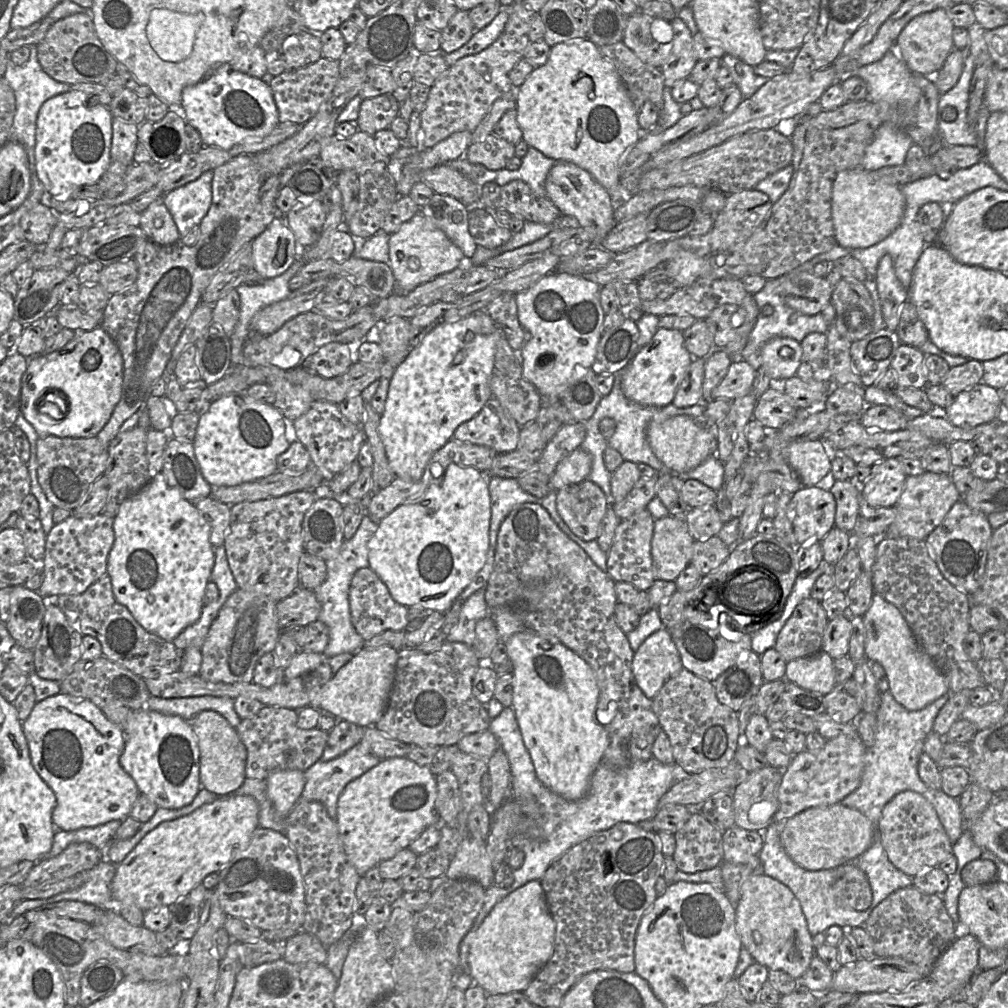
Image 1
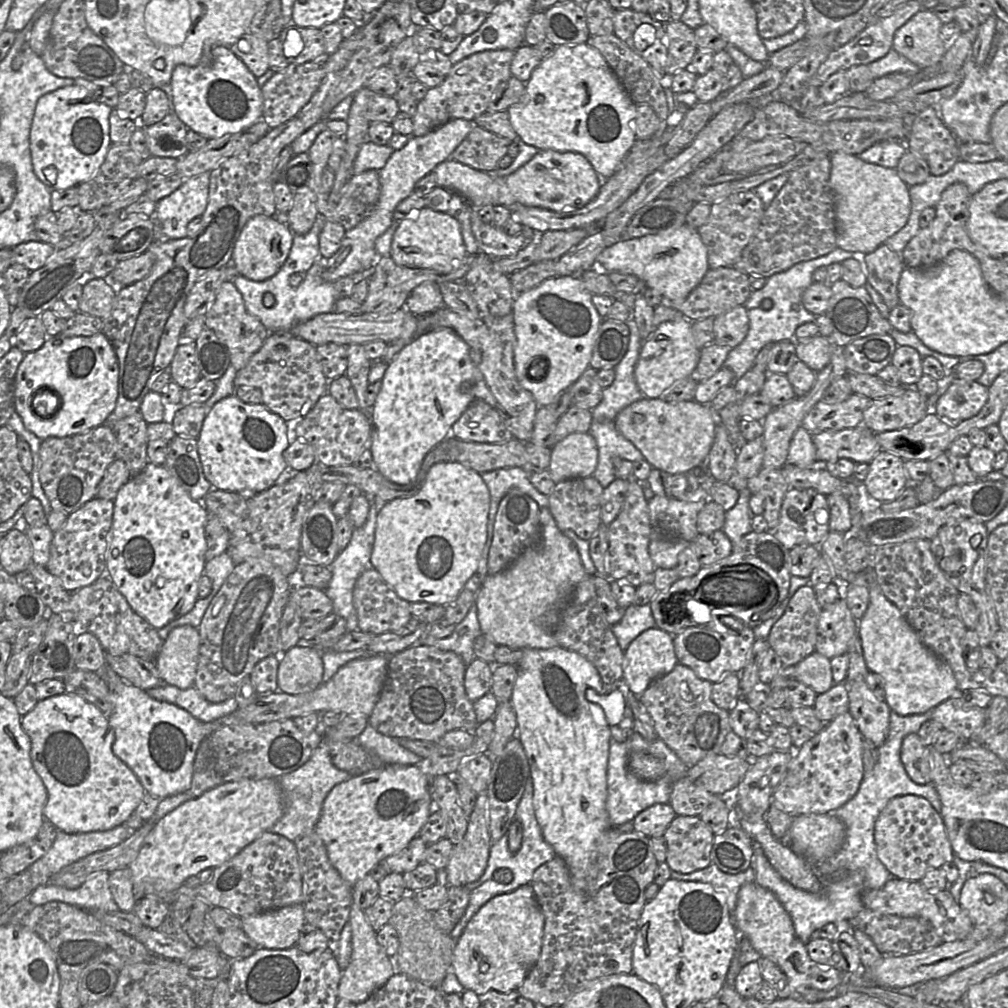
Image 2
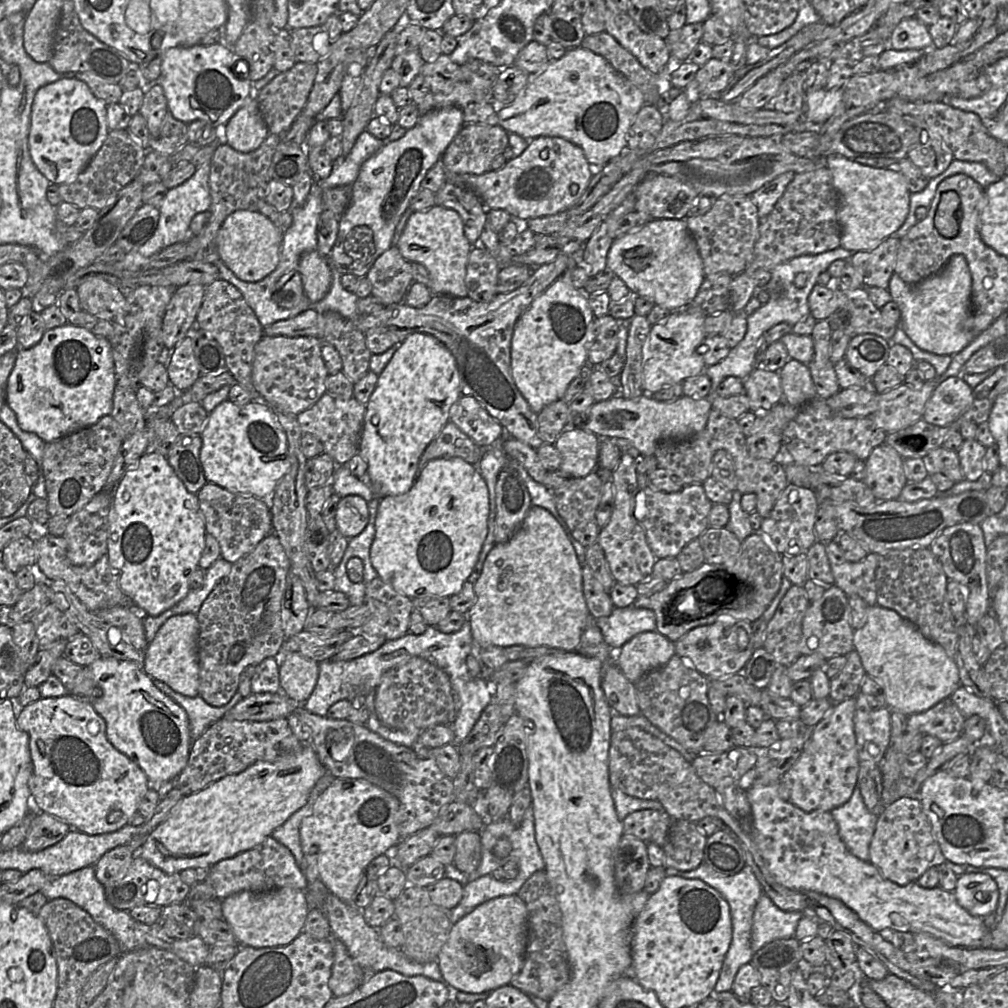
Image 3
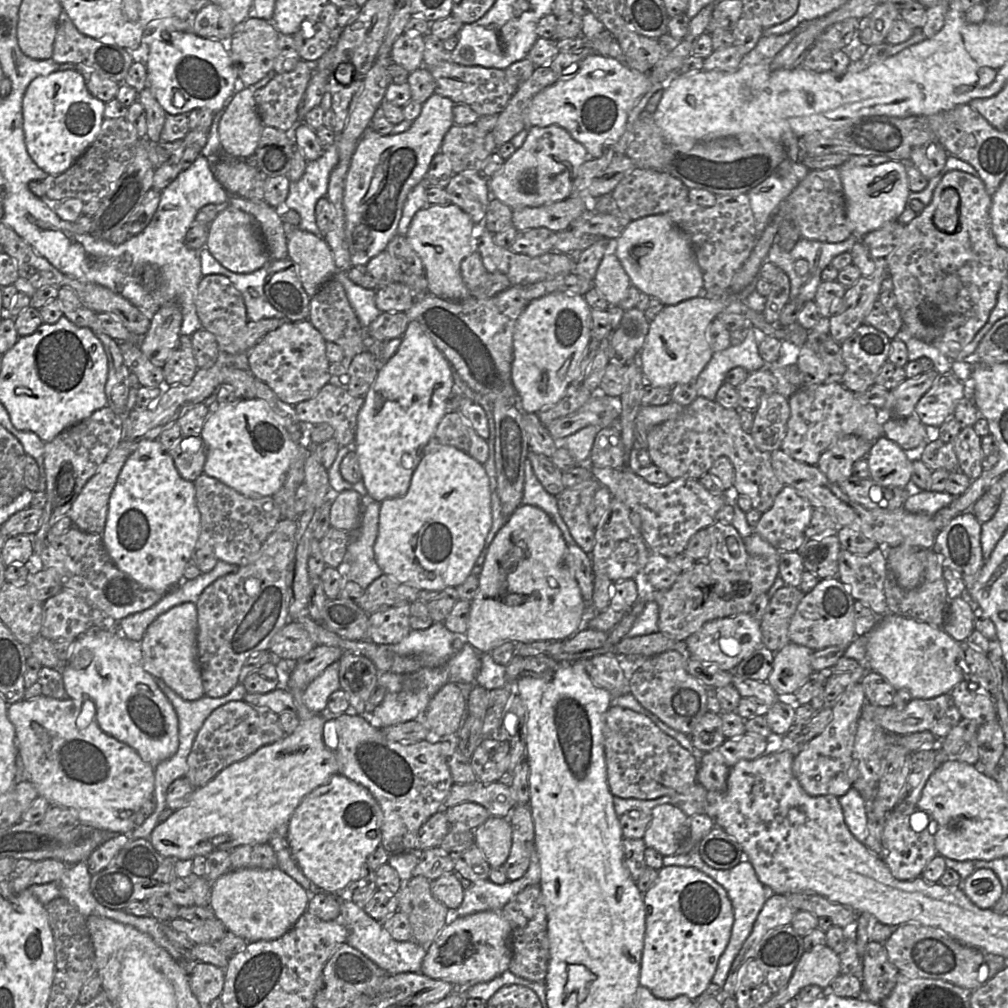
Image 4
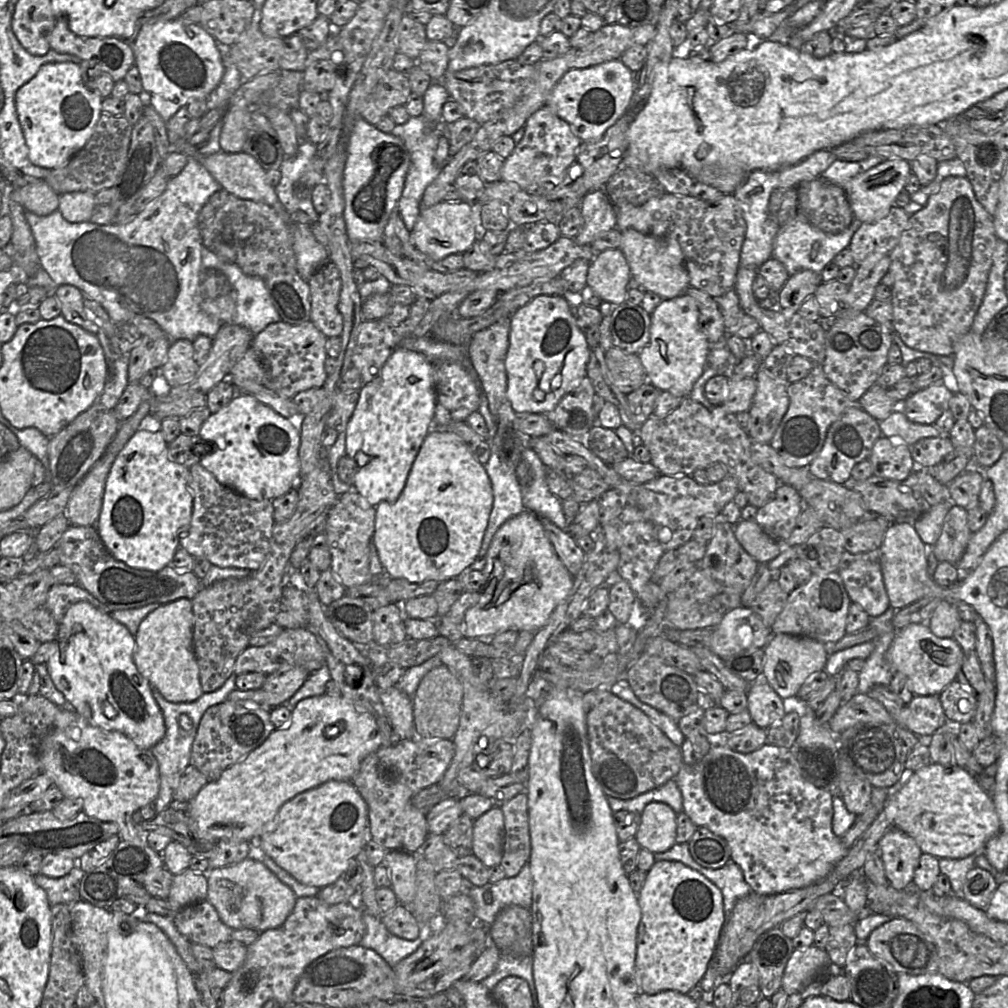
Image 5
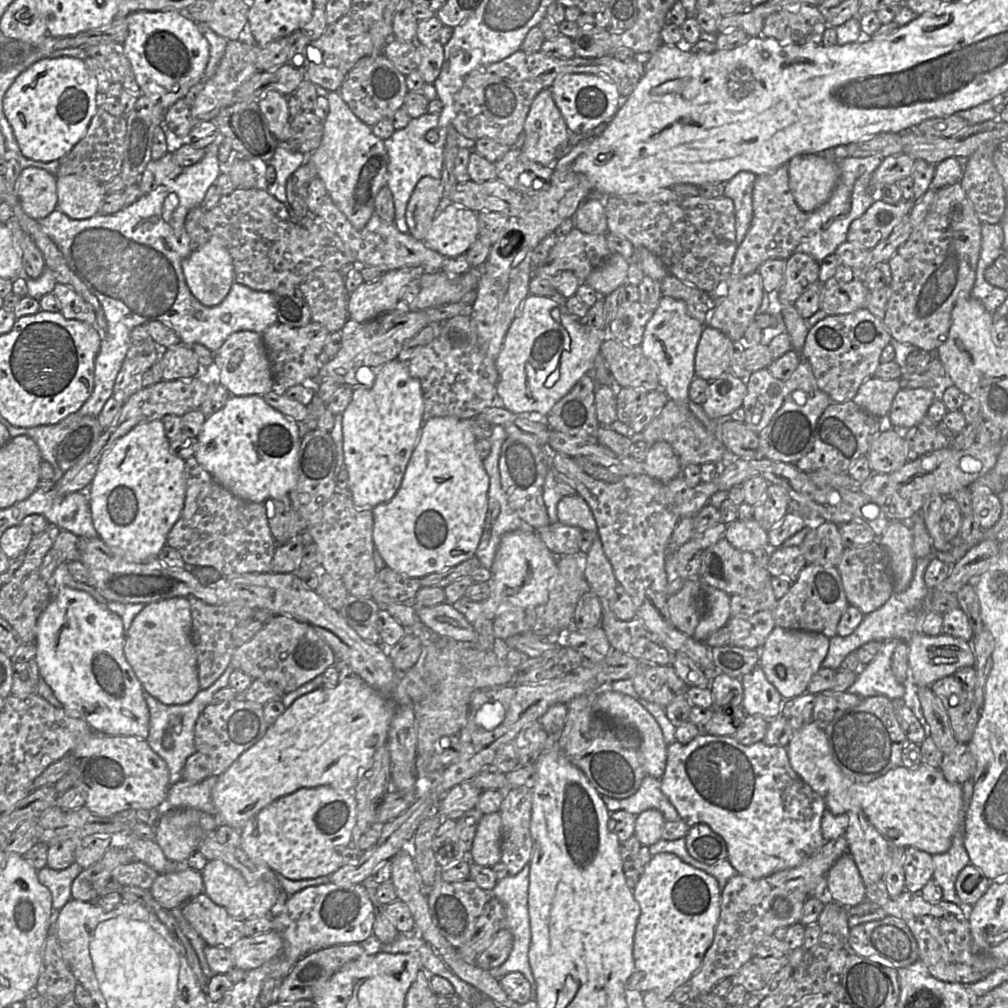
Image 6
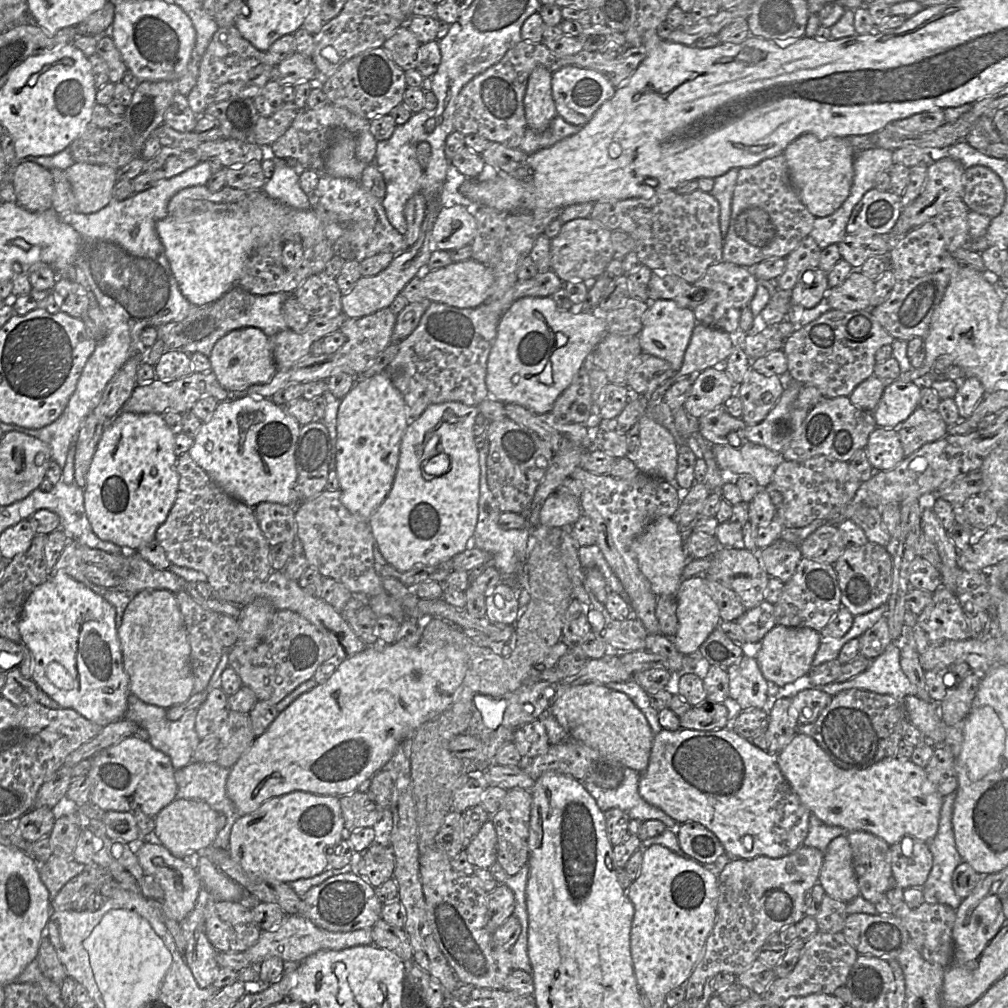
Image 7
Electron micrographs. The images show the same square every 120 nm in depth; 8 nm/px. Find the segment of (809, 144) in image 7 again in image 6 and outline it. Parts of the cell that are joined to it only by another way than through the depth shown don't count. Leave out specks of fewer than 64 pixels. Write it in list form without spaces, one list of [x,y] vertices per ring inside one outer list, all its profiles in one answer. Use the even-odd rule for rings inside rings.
[[[801,154],[787,164],[789,187],[807,214],[826,203],[839,180],[837,161],[822,154]]]

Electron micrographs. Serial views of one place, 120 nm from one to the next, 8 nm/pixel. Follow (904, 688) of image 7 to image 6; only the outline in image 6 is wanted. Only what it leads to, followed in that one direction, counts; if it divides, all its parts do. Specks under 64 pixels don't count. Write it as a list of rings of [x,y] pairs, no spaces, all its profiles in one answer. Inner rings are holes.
[[[896,640],[885,641],[876,657],[861,667],[856,680],[846,692],[862,698],[885,696],[892,701],[902,701],[907,688],[897,681],[891,667],[896,643]]]

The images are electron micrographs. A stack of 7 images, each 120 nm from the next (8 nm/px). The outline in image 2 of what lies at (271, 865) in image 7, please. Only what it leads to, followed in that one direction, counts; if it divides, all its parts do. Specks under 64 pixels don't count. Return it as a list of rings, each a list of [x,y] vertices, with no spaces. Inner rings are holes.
[[[386,764],[367,773],[353,776],[335,785],[326,796],[314,831],[322,839],[331,864],[350,886],[363,879],[370,870],[389,856],[402,850],[419,831],[431,814],[428,777],[416,766]],[[352,902],[349,916],[352,932],[352,955],[349,965],[342,971],[338,985],[338,998],[353,1003],[367,1000],[397,971],[393,958],[386,955],[376,940],[376,931],[366,921],[364,911]]]

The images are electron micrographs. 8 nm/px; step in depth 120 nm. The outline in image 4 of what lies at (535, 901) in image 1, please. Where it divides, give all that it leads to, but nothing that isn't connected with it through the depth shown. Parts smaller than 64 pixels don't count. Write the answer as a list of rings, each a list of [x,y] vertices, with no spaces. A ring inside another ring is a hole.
[[[483,911],[468,916],[454,916],[435,940],[427,946],[421,973],[454,986],[472,986],[488,982],[511,963],[511,926],[501,911]]]

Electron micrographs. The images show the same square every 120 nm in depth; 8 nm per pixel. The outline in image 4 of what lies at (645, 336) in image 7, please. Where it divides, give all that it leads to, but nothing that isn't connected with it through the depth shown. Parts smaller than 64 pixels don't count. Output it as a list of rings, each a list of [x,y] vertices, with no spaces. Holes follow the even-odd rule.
[[[703,293],[676,305],[664,306],[650,321],[649,332],[640,352],[641,370],[646,383],[653,387],[672,388],[677,384],[695,382],[713,355],[707,340],[707,328],[725,309],[744,316],[759,336],[786,340],[784,327],[767,323],[763,314],[751,310],[745,302],[735,298],[728,298],[727,301],[711,300]]]

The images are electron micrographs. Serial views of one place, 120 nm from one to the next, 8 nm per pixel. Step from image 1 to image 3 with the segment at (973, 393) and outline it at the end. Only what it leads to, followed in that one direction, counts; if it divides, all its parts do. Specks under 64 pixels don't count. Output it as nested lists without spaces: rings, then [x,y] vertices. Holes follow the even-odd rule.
[[[951,376],[933,390],[922,419],[937,426],[948,425],[961,417],[972,402],[973,388],[962,378]]]

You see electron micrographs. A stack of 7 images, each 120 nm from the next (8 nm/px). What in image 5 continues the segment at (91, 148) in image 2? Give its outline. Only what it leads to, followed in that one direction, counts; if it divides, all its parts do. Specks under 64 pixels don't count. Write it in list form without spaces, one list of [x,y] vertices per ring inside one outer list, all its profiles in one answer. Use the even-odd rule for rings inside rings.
[[[60,62],[41,66],[37,74],[15,95],[16,111],[30,161],[48,169],[60,168],[68,163],[91,138],[103,113],[102,100],[85,86],[78,64]]]

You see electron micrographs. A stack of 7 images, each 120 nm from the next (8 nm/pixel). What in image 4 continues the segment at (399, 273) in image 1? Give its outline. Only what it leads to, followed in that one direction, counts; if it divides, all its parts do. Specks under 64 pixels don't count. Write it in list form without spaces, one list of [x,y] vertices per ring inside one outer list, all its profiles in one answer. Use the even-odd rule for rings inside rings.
[[[448,203],[426,205],[413,217],[407,241],[423,262],[428,282],[428,293],[451,301],[462,301],[470,296],[463,282],[460,265],[474,250],[474,236],[478,227],[460,207]]]

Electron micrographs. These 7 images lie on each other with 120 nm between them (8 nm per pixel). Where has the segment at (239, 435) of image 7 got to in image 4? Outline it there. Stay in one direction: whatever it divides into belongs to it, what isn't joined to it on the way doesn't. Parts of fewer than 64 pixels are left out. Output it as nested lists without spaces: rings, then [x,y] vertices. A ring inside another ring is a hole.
[[[242,398],[236,403],[211,408],[200,437],[205,446],[204,473],[250,498],[273,497],[297,458],[297,443],[262,399]]]

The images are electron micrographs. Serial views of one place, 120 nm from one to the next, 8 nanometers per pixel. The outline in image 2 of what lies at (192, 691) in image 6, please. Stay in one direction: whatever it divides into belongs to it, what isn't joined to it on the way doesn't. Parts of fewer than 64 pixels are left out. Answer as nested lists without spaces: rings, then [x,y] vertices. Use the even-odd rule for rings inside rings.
[[[191,625],[174,628],[155,658],[162,680],[179,689],[194,686],[199,660],[200,633]]]

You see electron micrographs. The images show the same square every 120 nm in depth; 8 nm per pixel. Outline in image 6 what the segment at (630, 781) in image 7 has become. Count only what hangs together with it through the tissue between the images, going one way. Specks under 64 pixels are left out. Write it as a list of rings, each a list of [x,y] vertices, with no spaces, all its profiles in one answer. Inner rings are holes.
[[[646,776],[636,793],[628,798],[614,799],[602,796],[610,812],[617,810],[627,811],[635,816],[648,809],[660,811],[666,821],[677,821],[680,816],[676,808],[661,791],[661,782],[658,778]]]

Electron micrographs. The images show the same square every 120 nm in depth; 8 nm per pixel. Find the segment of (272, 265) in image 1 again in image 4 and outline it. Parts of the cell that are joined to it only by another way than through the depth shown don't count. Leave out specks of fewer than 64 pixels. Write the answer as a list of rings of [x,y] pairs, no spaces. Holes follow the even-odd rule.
[[[220,205],[221,211],[209,226],[206,247],[228,270],[235,273],[251,273],[269,261],[267,249],[254,217],[230,205]]]

